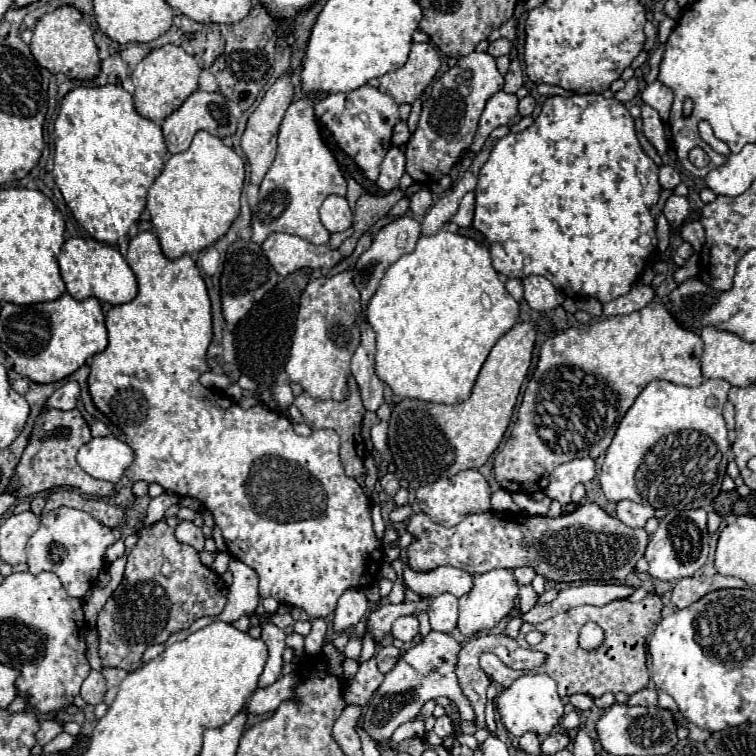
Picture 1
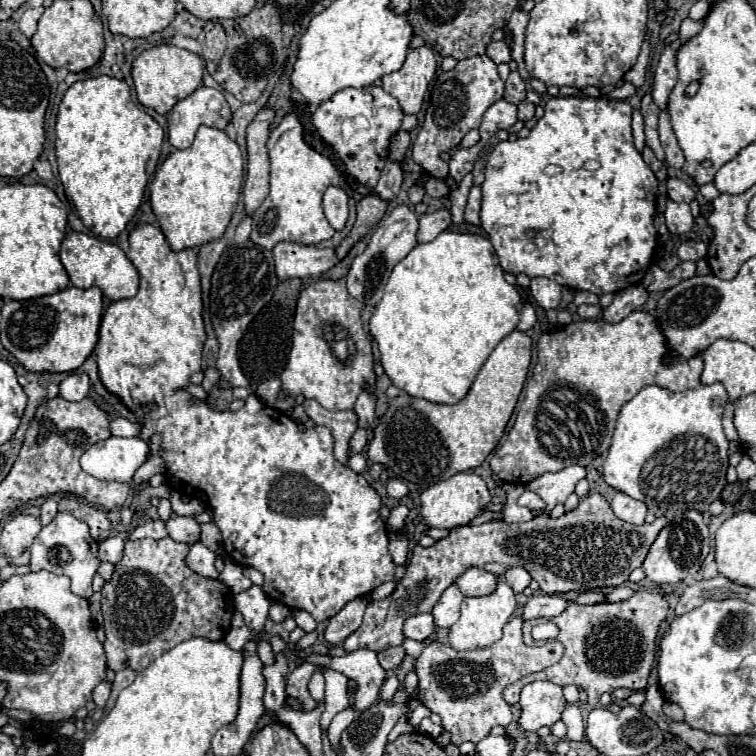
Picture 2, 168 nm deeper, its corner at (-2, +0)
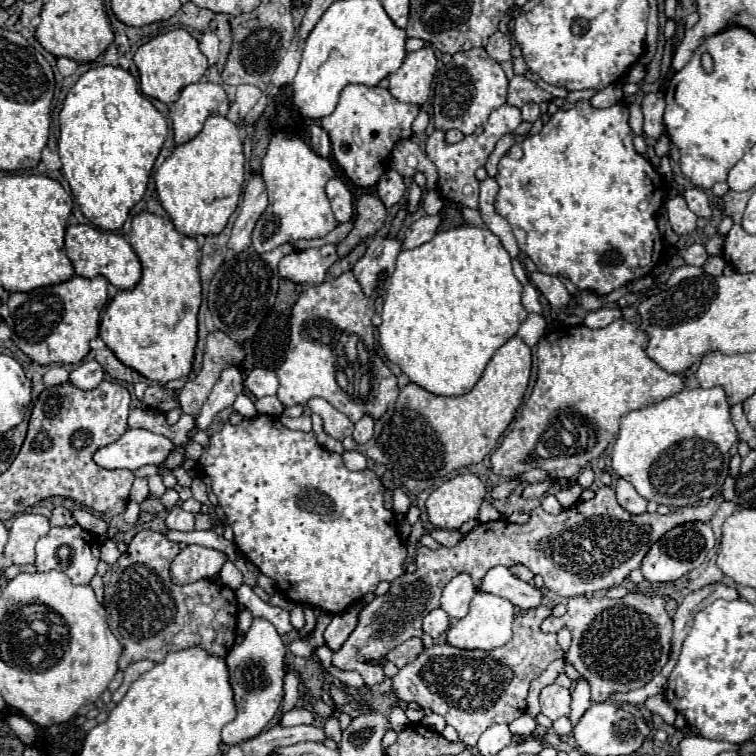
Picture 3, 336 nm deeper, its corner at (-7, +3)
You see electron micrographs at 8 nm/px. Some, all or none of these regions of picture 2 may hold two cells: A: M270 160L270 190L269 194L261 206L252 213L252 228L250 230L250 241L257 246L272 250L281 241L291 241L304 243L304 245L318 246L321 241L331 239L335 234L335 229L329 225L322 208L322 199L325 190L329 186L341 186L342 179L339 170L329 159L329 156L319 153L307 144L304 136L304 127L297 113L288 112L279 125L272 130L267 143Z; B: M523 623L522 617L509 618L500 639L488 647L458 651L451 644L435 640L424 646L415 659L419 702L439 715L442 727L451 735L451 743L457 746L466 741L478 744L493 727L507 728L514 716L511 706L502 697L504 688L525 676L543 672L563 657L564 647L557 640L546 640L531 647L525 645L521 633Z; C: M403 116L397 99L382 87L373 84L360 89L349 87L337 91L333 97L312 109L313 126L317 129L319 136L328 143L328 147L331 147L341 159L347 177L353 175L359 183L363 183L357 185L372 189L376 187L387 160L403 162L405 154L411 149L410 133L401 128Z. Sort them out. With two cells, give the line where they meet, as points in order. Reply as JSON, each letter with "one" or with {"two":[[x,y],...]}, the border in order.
{"A":"one","B":"one","C":{"two":[[401,128],[389,141],[388,159]]}}

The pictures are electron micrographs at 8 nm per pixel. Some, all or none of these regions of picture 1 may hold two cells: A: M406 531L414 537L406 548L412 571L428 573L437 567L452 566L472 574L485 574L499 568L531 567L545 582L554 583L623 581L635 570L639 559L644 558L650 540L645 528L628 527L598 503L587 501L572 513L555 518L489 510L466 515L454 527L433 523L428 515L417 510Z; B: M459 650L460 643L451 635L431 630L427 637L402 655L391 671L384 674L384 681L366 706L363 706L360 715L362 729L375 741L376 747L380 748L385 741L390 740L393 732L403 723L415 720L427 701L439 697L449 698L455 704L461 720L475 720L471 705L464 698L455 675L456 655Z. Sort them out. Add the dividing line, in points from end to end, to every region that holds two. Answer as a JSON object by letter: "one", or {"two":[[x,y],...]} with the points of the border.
{"A":"one","B":"one"}

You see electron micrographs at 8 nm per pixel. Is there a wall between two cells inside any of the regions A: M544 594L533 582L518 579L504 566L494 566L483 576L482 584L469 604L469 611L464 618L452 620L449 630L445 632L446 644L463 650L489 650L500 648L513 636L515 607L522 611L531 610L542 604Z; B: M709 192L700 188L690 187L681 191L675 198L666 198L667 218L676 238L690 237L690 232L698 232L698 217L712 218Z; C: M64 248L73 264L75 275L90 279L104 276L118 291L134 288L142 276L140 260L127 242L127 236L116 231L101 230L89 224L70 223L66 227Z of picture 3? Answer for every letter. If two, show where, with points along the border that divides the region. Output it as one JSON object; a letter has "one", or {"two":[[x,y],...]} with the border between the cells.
{"A":{"two":[[477,590],[505,597],[514,607]]},"B":{"two":[[681,194],[687,207],[697,217]]},"C":"one"}

